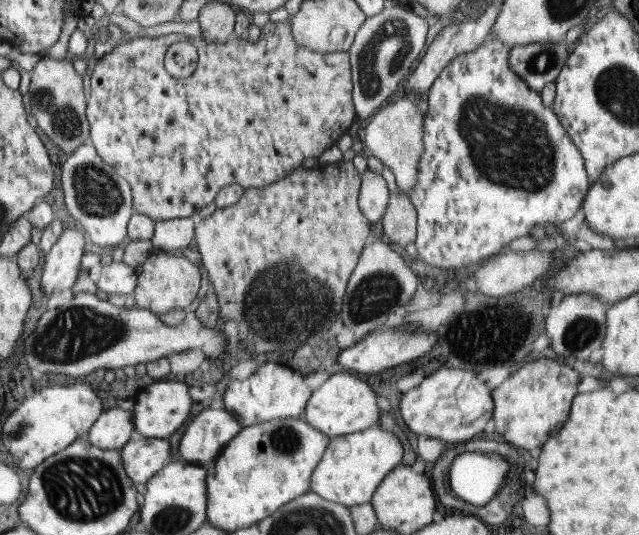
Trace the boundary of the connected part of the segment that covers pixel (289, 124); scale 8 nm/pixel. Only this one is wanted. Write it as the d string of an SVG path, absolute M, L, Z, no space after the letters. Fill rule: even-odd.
M290 17L284 21L268 22L261 29L259 41L252 43L246 40L236 40L236 35L222 44L212 44L203 38L187 38L180 33L170 33L162 37L135 37L126 41L124 45L118 46L111 53L98 58L96 67L92 71L90 100L88 101L87 119L91 125L90 141L97 148L97 154L109 164L110 167L118 167L122 175L126 175L130 187L133 187L134 207L138 213L151 217L155 222L170 219L196 217L202 207L215 201L216 195L220 193L221 187L230 184L238 184L243 188L266 187L287 177L290 171L302 167L306 159L320 158L322 153L336 143L336 139L348 131L354 123L354 105L352 105L352 73L350 73L350 57L347 52L318 53L310 51L297 43L293 38L290 28ZM187 42L196 46L198 53L198 66L194 73L188 78L172 77L164 66L166 51L174 43Z

